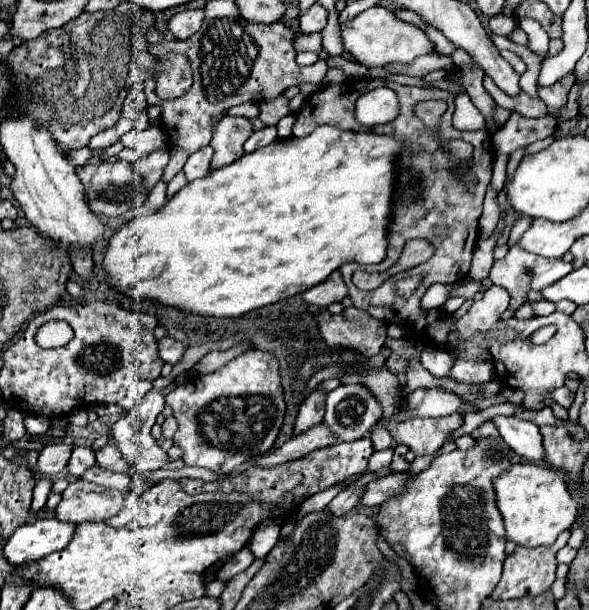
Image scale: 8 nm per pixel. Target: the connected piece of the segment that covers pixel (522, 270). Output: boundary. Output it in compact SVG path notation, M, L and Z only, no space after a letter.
M513 245L509 247L509 253L501 259L501 261L495 261L493 269L491 269L491 275L489 279L493 281L493 285L505 285L509 295L511 295L511 309L517 309L519 305L523 305L523 299L527 297L527 291L529 289L535 289L535 291L541 291L543 287L555 283L557 279L565 277L567 273L573 271L573 263L565 263L563 259L547 259L547 257L539 257L535 253L527 253L523 251L521 247Z

